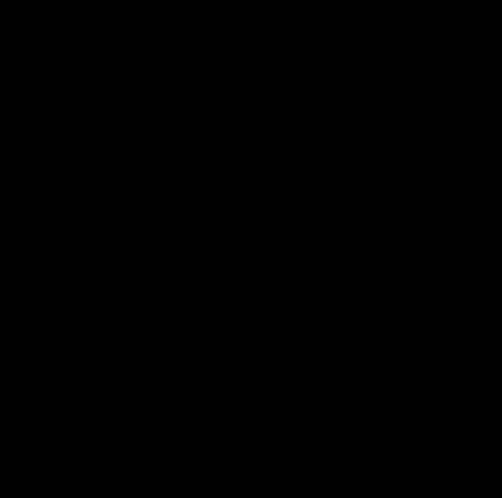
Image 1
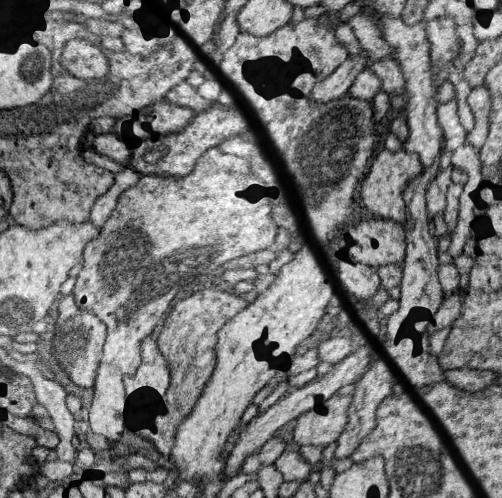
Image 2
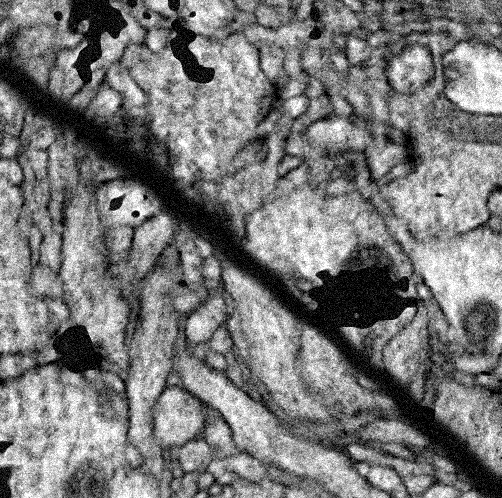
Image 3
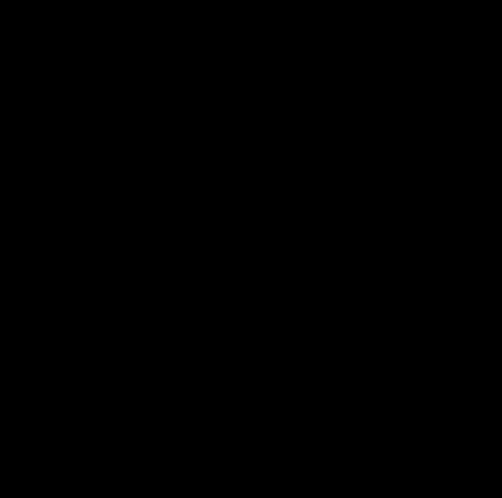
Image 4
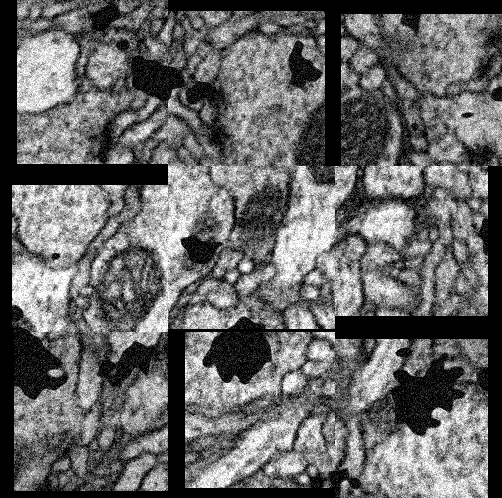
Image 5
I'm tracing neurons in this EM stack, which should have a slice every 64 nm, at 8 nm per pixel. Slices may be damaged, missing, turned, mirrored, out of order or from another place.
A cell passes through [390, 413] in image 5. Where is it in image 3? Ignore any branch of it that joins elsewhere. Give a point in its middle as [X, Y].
[113, 386]

